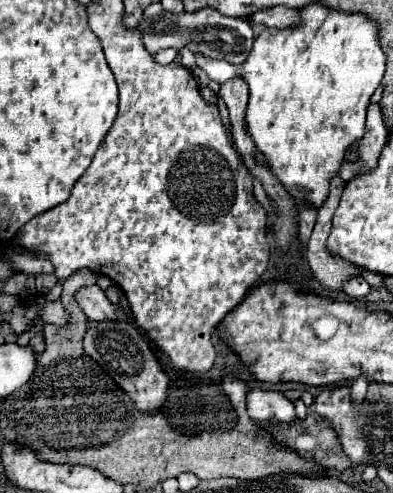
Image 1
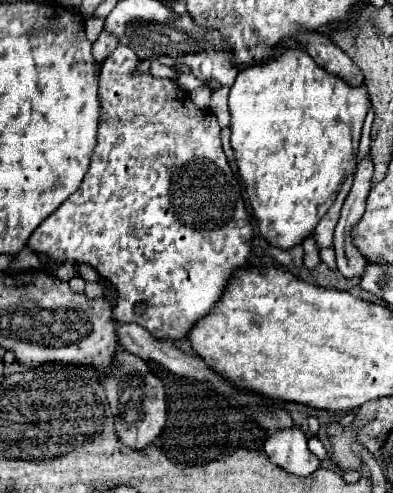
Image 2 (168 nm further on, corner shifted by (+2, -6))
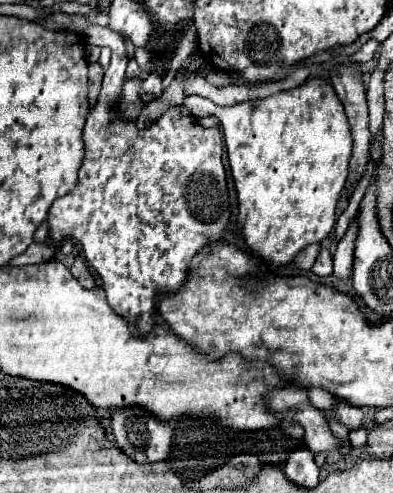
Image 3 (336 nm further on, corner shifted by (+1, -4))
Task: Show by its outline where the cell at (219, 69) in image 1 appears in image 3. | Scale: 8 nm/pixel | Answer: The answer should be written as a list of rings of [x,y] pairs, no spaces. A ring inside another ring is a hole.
[[[310,78],[304,84],[276,92],[268,98],[238,102],[234,106],[216,106],[207,98],[191,95],[183,103],[196,118],[218,116],[224,134],[226,152],[238,190],[238,220],[246,244],[266,262],[288,264],[308,244],[322,242],[336,222],[336,202],[348,178],[352,158],[352,132],[340,98],[322,78]]]

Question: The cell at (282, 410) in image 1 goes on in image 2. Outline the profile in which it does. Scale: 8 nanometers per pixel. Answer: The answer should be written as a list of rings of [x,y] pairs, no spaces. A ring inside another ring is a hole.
[[[297,426],[271,434],[265,442],[265,454],[271,462],[297,476],[311,476],[319,468],[319,460],[309,452],[307,438]]]

